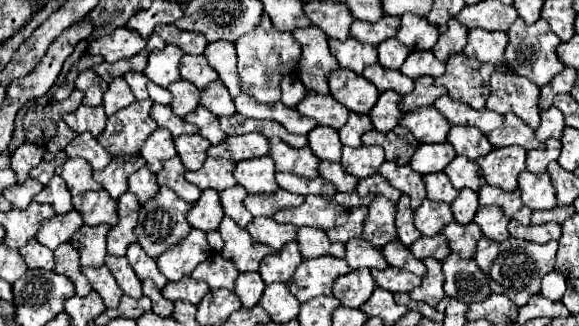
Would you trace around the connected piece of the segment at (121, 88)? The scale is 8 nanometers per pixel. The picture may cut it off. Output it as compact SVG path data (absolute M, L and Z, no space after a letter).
M115 78L103 96L103 108L107 116L113 116L117 110L127 108L133 102L135 102L135 96L131 94L131 88L123 78Z

